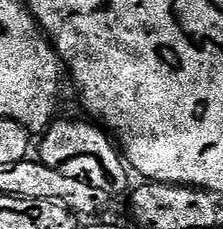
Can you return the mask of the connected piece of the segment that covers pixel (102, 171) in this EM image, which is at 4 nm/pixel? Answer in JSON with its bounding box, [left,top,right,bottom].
[39,118,130,196]

